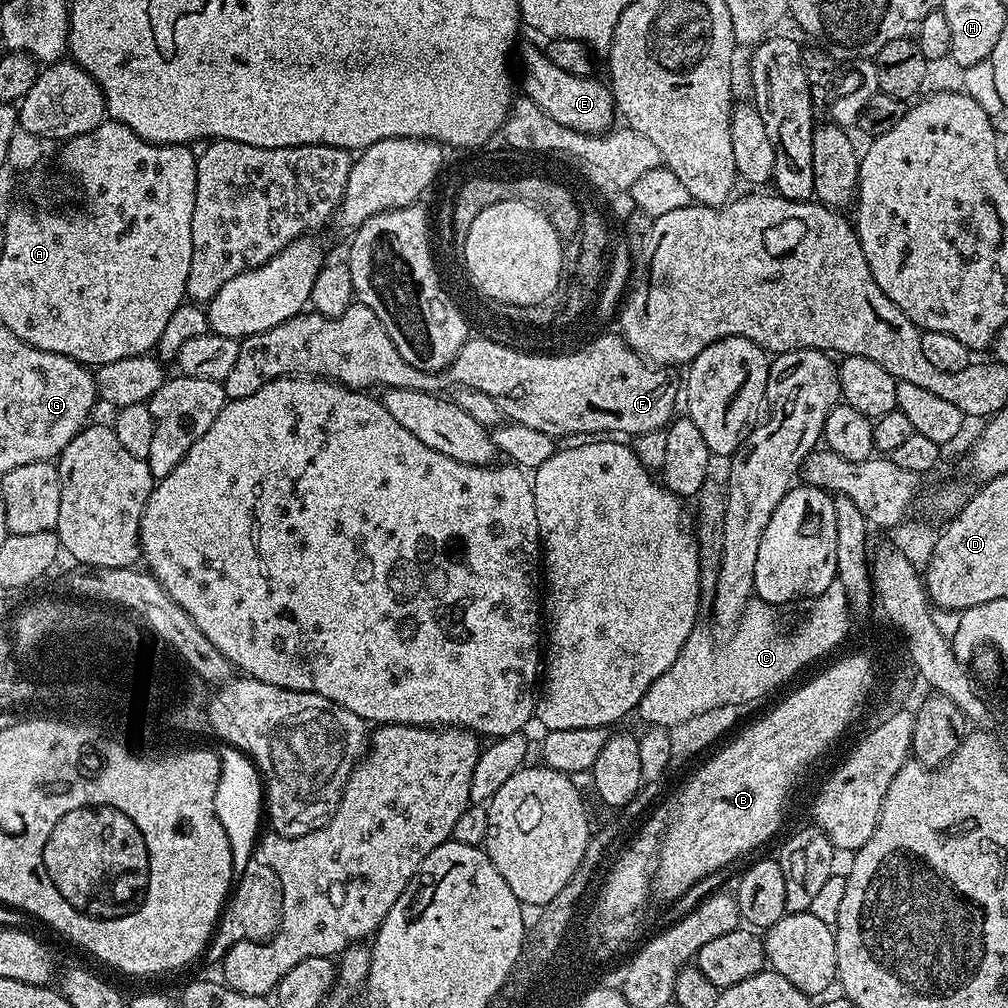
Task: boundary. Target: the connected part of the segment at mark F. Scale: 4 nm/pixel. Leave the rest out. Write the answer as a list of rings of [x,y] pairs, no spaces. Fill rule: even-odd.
[[[354,302],[348,307],[346,314],[338,314],[338,318],[326,318],[317,312],[305,310],[262,334],[245,336],[240,341],[238,362],[234,362],[234,370],[226,374],[222,383],[224,395],[228,400],[246,398],[258,391],[262,385],[282,376],[315,376],[337,381],[353,390],[401,388],[440,394],[443,393],[443,388],[469,388],[482,391],[496,400],[500,411],[509,421],[531,426],[533,430],[542,430],[542,434],[550,434],[553,438],[580,436],[583,432],[619,434],[624,438],[640,436],[643,432],[659,433],[673,419],[672,411],[676,408],[676,384],[668,373],[671,371],[639,356],[633,348],[629,348],[623,336],[615,331],[607,332],[589,339],[583,345],[585,348],[580,346],[575,350],[561,351],[559,354],[543,355],[517,354],[506,348],[498,348],[495,342],[480,337],[469,338],[462,350],[458,350],[454,362],[450,362],[447,368],[440,372],[427,372],[410,366],[410,362],[406,362],[402,354],[398,354],[394,342],[390,342],[390,334],[386,334],[386,326],[378,322],[378,314],[374,314],[374,310],[370,310],[365,304]]]

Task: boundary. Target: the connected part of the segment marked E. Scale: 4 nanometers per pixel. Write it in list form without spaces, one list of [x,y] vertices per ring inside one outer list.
[[[522,44],[518,48],[518,56],[520,52],[520,72],[524,75],[523,95],[527,99],[538,102],[538,106],[542,106],[542,110],[546,110],[546,114],[550,114],[550,118],[554,118],[554,122],[558,122],[562,126],[570,126],[570,130],[599,134],[609,131],[613,127],[612,119],[617,119],[618,116],[616,101],[612,98],[611,87],[605,81],[603,84],[602,81],[596,80],[597,78],[592,76],[566,74],[566,70],[558,70],[558,66],[554,66],[554,62],[550,62],[547,51],[543,47],[535,48],[532,44]]]

